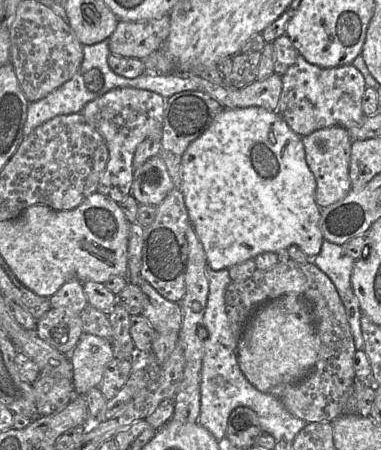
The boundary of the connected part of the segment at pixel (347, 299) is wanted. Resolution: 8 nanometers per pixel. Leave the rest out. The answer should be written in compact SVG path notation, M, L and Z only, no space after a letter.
M324 240L319 254L313 258L313 263L335 286L345 308L355 348L364 351L364 340L360 325L362 311L351 286L351 274L355 260L346 255L340 245Z

